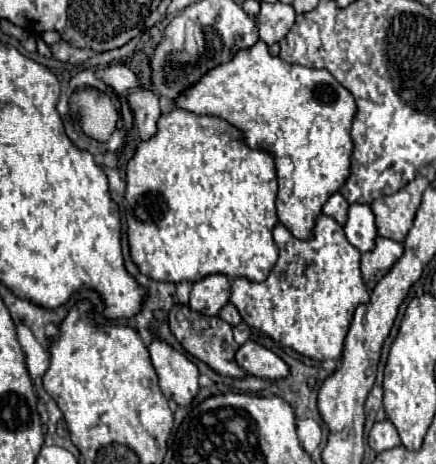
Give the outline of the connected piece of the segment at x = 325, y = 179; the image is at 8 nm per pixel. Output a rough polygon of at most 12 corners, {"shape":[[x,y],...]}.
{"shape":[[267,44],[174,104],[270,152],[278,220],[310,236],[350,174],[352,94]]}

